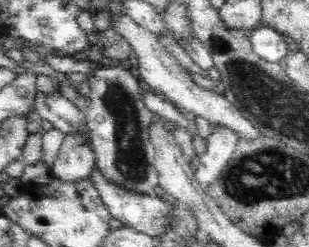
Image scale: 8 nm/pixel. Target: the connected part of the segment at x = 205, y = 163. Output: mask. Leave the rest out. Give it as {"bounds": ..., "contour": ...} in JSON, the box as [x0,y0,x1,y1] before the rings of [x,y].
{"bounds":[194,125,238,190],"contour":[[[219,125],[207,137],[206,152],[195,163],[194,176],[200,190],[206,190],[215,183],[231,159],[238,143],[238,136],[232,130]]]}

